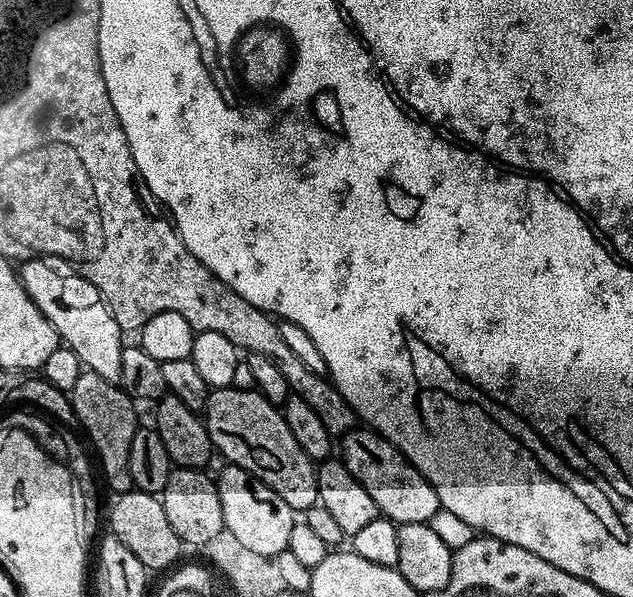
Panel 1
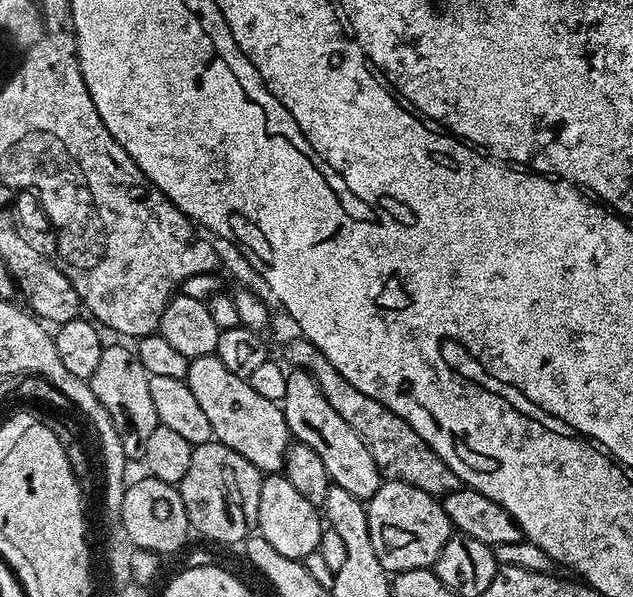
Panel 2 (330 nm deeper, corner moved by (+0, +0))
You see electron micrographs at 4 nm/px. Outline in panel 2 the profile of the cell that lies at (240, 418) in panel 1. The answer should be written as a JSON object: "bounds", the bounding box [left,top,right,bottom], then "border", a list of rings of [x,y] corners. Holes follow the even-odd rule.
{"bounds":[187,354,290,474],"border":[[[215,354],[191,357],[187,381],[190,394],[194,394],[198,406],[202,406],[215,439],[230,446],[230,450],[238,450],[238,454],[259,468],[261,473],[276,474],[283,469],[290,433],[280,404],[270,402],[270,398],[262,398],[262,394],[256,393],[245,377],[230,374]]]}

